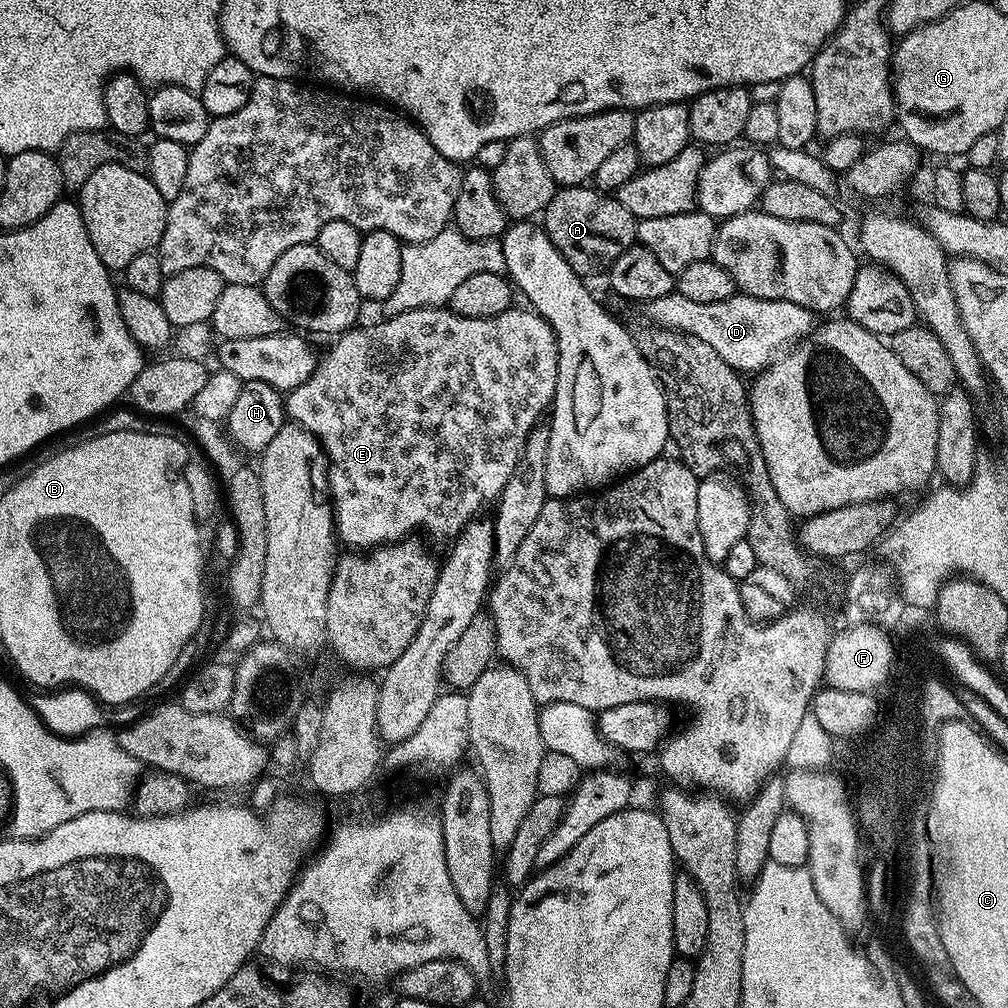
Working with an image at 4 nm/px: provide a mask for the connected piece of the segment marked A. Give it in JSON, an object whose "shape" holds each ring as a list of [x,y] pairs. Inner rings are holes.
{"shape":[[[592,186],[561,187],[542,213],[544,233],[568,265],[581,274],[611,269],[612,263],[637,243],[637,223],[636,217],[616,200],[615,195],[598,192]]]}

